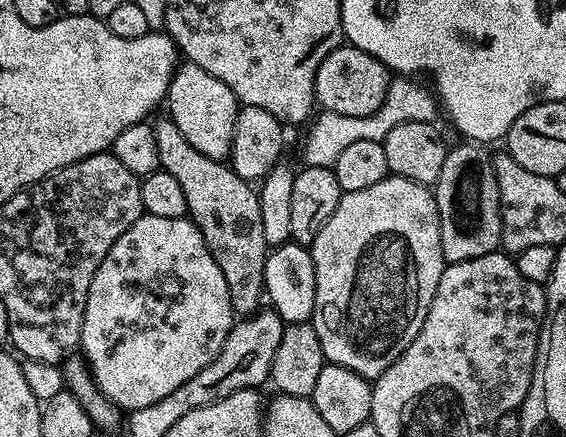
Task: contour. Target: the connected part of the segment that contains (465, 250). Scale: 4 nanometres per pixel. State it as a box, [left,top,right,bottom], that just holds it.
[433,142,501,264]

